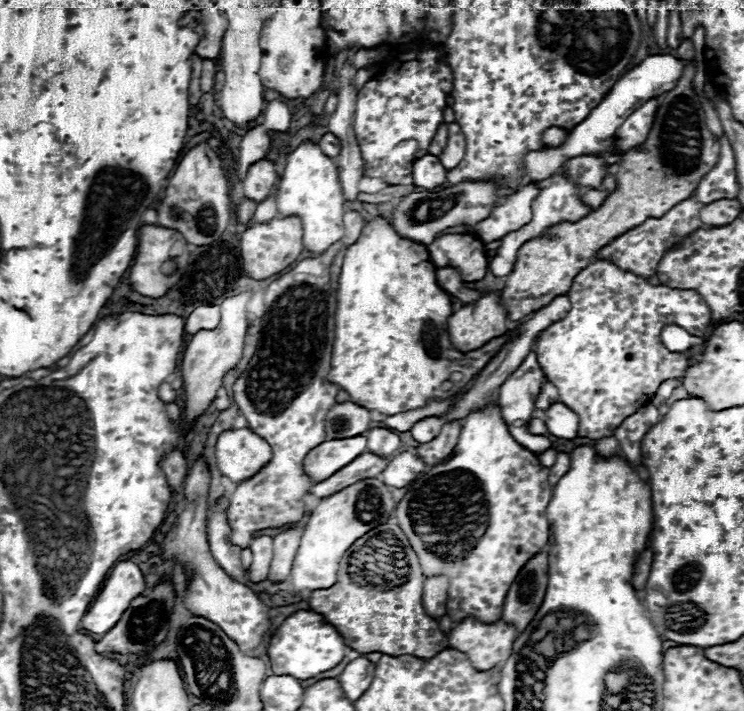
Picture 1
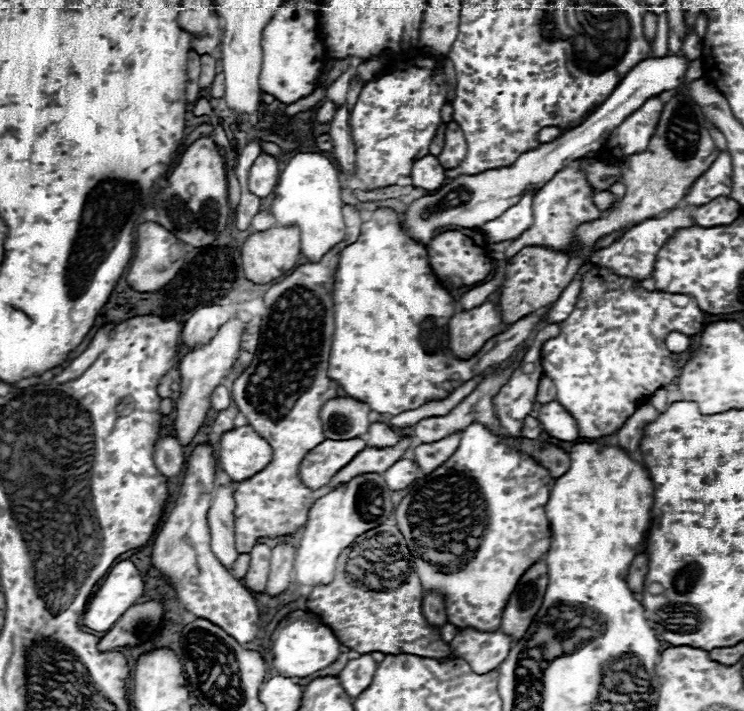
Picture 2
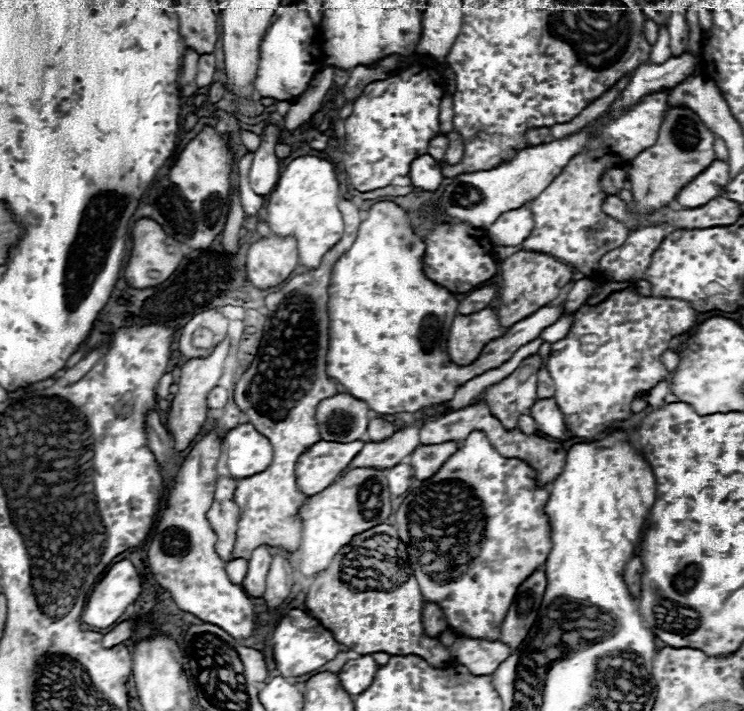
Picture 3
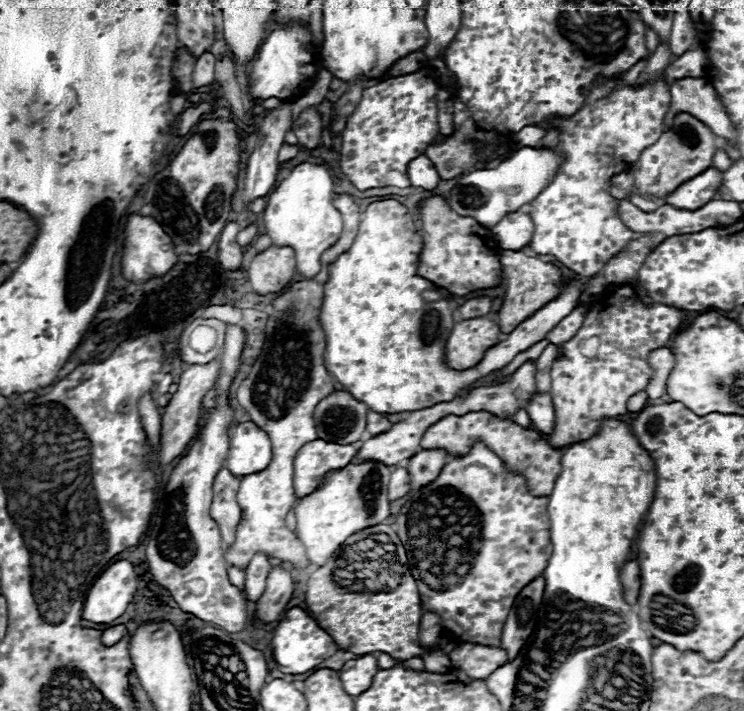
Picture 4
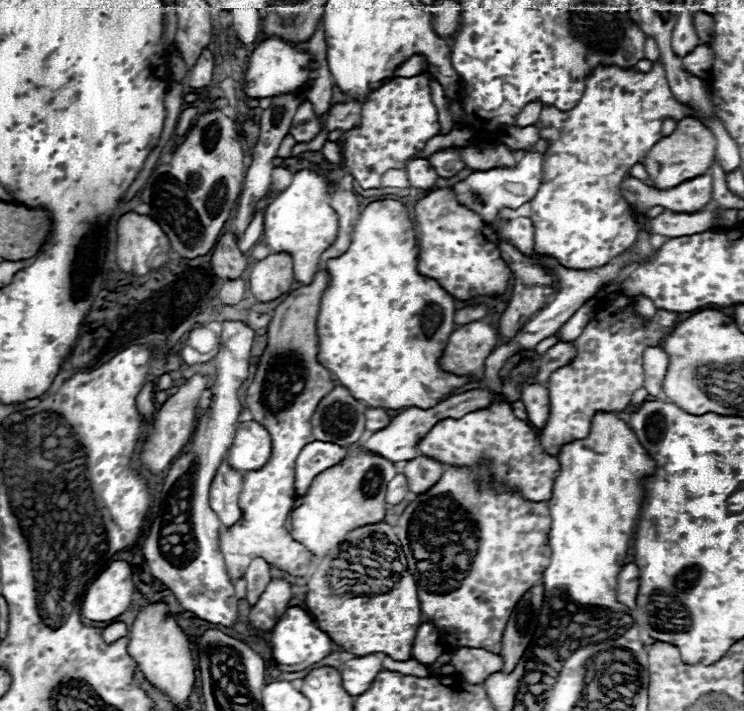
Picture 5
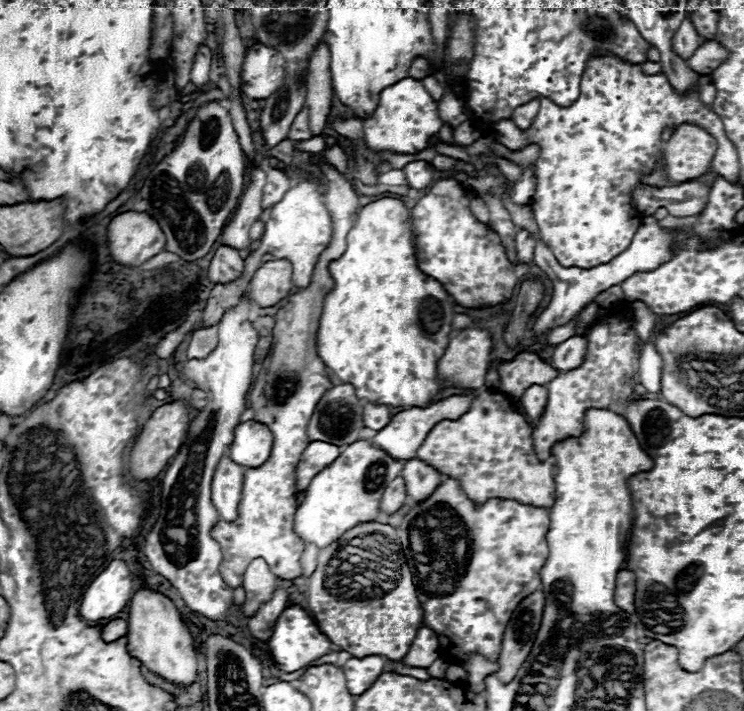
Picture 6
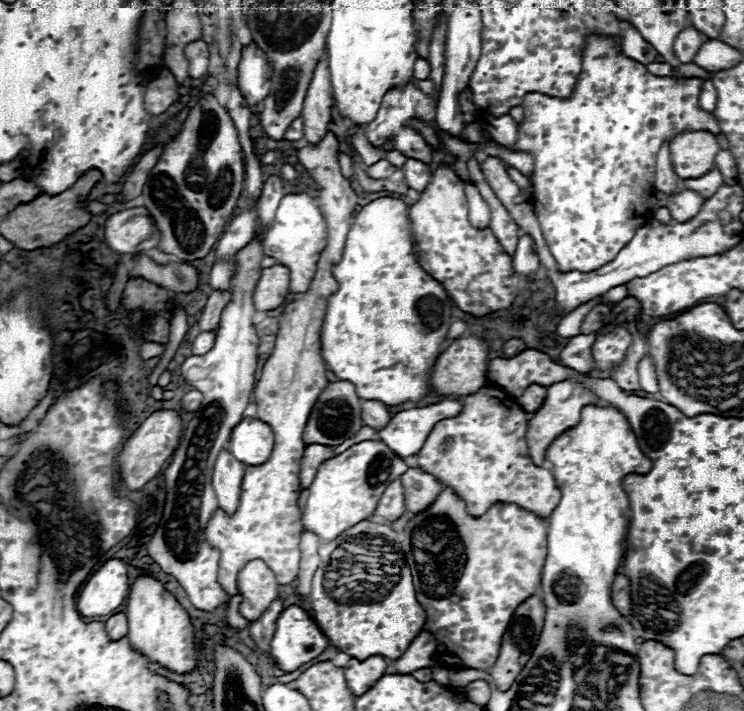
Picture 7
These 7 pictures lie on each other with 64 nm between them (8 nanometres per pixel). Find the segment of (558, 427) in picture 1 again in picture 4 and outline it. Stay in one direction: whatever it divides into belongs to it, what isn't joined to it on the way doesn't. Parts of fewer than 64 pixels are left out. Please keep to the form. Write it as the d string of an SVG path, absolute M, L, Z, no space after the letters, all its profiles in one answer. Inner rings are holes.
M536 394L530 404L526 404L526 412L534 424L534 428L542 434L552 434L556 414L554 414L554 404L550 394Z

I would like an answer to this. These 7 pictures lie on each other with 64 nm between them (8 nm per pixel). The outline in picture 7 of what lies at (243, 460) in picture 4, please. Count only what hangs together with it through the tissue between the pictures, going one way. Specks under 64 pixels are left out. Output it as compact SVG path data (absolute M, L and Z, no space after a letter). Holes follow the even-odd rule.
M244 418L232 432L230 438L230 454L244 462L246 466L258 466L264 464L274 446L274 434L272 428L256 418Z

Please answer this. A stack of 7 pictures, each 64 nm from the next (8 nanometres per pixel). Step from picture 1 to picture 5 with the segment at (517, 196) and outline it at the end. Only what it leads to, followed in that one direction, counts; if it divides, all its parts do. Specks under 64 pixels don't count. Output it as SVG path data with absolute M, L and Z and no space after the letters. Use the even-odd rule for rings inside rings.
M518 216L518 218L510 218L502 224L502 228L498 230L500 240L506 240L510 244L514 244L522 254L532 254L534 248L534 226L530 218Z

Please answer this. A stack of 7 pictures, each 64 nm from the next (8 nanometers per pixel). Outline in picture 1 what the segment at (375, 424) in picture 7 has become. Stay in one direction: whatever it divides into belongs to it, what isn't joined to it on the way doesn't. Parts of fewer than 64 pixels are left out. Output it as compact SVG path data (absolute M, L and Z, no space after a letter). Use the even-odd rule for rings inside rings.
M372 428L366 432L368 438L368 452L380 458L392 458L394 452L400 448L400 436L390 428Z

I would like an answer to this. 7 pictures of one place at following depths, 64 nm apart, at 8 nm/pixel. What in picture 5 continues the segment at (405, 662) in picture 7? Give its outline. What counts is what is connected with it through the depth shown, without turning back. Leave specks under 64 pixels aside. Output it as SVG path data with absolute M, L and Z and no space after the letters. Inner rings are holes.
M422 622L414 640L414 648L412 648L412 658L416 658L422 664L432 664L436 662L436 658L442 654L442 646L438 644L440 636L438 636L438 628L434 626L434 622Z

